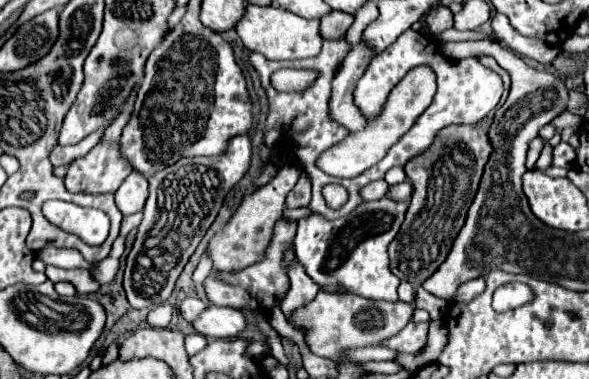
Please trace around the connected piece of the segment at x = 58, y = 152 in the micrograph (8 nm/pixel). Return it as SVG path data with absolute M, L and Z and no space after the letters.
M109 125L102 127L102 129L98 129L96 133L88 135L84 141L76 143L76 145L68 145L68 147L58 145L58 147L50 153L50 163L52 163L54 167L60 167L60 165L68 167L68 163L70 163L70 161L74 161L74 159L78 159L78 157L84 157L84 155L94 147L94 143L98 143L100 135L103 135L108 126Z

